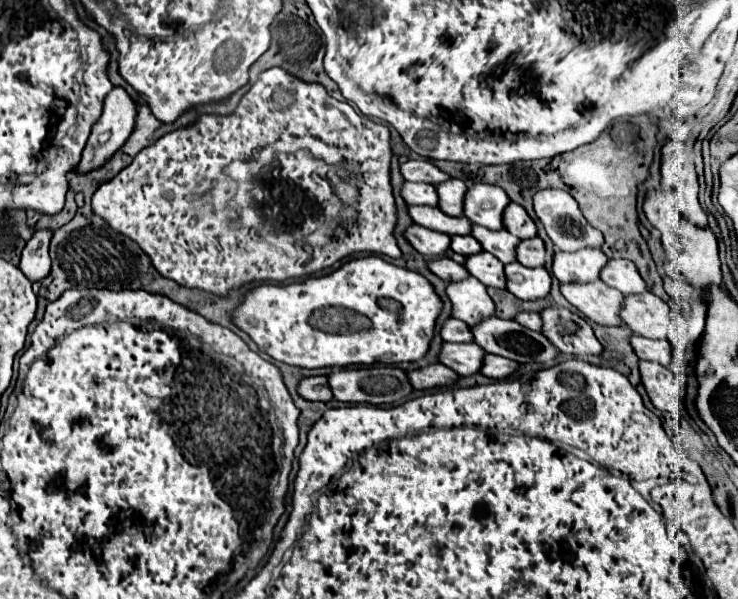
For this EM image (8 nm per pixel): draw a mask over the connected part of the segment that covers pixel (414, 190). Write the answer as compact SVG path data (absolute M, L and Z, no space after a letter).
M404 183L402 187L402 197L406 199L408 205L430 205L438 207L438 195L436 187L428 183Z

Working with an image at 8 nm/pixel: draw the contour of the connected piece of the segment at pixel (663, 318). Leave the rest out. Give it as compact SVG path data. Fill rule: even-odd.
M652 293L626 295L620 317L636 335L658 339L658 333L664 335L662 329L668 327L668 317L672 317L672 309L664 301L656 301Z

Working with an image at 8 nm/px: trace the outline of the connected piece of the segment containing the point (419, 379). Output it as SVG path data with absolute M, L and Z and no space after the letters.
M434 363L434 365L428 365L424 369L410 371L408 377L410 377L410 383L414 385L414 389L450 387L460 379L460 375L456 375L450 367L444 367L442 363Z

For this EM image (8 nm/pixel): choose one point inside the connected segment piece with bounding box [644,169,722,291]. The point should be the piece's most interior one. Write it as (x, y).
(694, 252)

